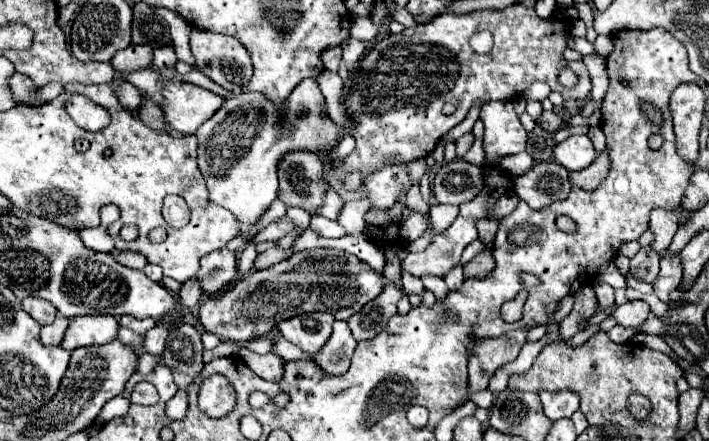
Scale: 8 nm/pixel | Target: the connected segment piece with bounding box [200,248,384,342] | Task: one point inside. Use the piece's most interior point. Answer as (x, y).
(316, 280)

